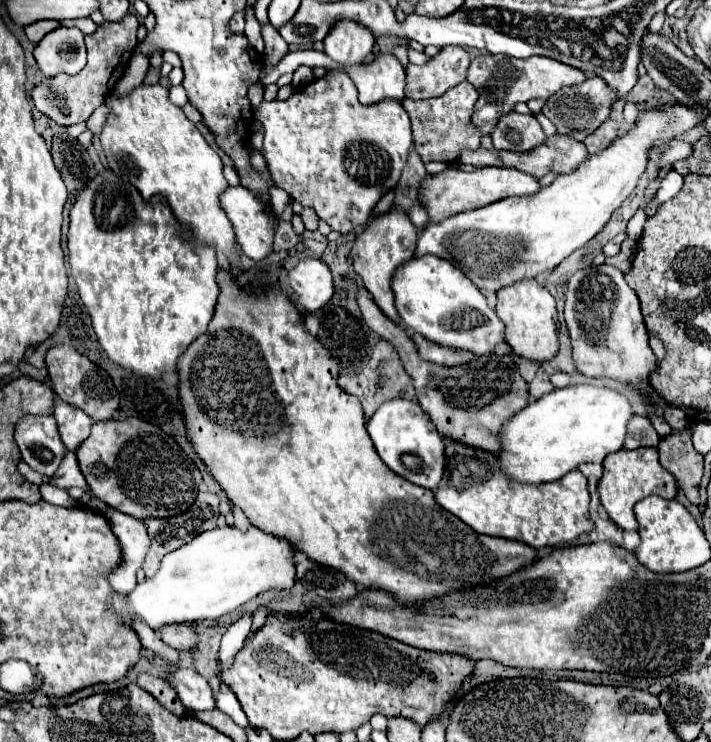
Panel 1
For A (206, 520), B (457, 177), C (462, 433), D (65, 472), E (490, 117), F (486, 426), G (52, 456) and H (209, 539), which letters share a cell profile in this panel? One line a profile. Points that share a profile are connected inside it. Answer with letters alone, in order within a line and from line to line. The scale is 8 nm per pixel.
A
B
C F
D
E
G
H

